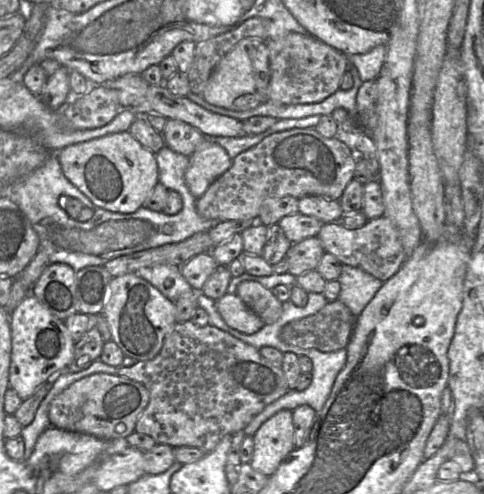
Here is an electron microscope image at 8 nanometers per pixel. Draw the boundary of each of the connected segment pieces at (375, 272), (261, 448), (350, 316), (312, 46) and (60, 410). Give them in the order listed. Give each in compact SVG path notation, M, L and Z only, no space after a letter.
M385 215L368 220L358 229L346 228L340 221L325 223L317 237L325 251L335 256L342 265L360 268L383 282L394 276L407 259L399 233Z
M281 410L266 420L253 435L252 468L270 477L295 449L292 411Z
M340 300L329 301L316 314L286 324L280 330L280 338L303 349L337 351L346 348L356 317Z
M288 33L267 41L269 49L270 82L268 100L275 104L318 103L340 89L349 61L345 54L307 34Z
M94 373L81 378L58 394L50 403L50 426L85 433L105 441L126 438L150 400L147 388L134 380L118 375Z

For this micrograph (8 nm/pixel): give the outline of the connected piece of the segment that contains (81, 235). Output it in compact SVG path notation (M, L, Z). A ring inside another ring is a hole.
M167 146L155 154L158 180L169 191L176 191L181 195L183 207L176 215L152 211L145 206L130 214L96 208L93 202L66 178L57 153L51 152L41 167L14 183L8 189L7 196L26 214L39 237L40 248L46 251L50 263L65 263L75 272L87 266L104 266L119 256L184 241L196 233L208 232L220 223L198 214L197 199L191 194L185 181L190 159ZM63 197L73 197L85 207L94 209L93 216L86 222L72 219L64 209L66 199L63 200Z

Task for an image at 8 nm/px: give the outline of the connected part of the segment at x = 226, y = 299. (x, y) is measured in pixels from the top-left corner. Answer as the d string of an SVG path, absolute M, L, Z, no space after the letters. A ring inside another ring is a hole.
M225 294L216 300L216 307L226 324L244 334L259 331L264 322L236 294Z

